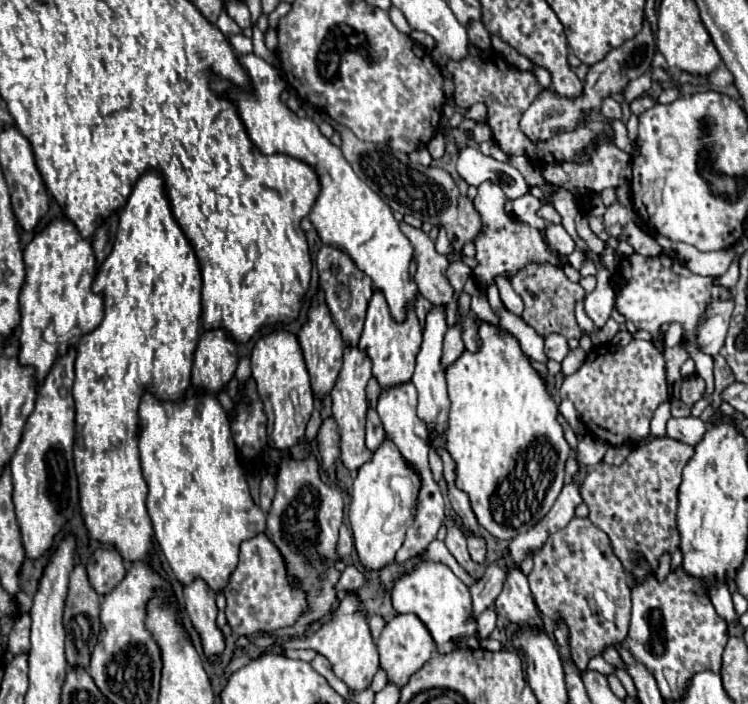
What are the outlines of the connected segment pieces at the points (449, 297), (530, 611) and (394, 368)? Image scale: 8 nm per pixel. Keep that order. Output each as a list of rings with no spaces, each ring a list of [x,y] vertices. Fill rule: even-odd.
[[[405,221],[399,223],[401,231],[407,235],[407,239],[413,245],[413,259],[417,261],[417,273],[413,275],[419,291],[423,297],[427,297],[433,305],[445,305],[447,309],[447,323],[455,325],[459,321],[457,315],[457,301],[453,299],[455,293],[445,277],[445,271],[449,267],[447,257],[435,251],[433,241],[427,237],[425,231],[415,229],[407,225]]]
[[[521,569],[507,571],[507,579],[503,585],[503,591],[495,599],[495,607],[497,607],[499,615],[505,615],[513,623],[543,625],[543,621],[539,617],[541,613],[529,591],[527,577],[521,573]]]
[[[373,289],[373,295],[371,295],[369,307],[367,307],[365,327],[363,327],[363,333],[359,339],[359,347],[369,353],[371,361],[373,361],[373,375],[377,377],[381,387],[391,387],[391,385],[411,381],[419,343],[421,343],[421,323],[415,315],[415,309],[409,307],[407,319],[403,323],[399,323],[391,317],[391,311],[389,311],[389,305],[387,305],[383,293],[379,289]]]

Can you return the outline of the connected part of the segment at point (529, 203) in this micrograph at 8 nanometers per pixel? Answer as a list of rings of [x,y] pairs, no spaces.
[[[527,193],[527,195],[523,195],[523,197],[515,199],[515,201],[507,201],[505,211],[507,211],[509,215],[517,217],[519,221],[525,221],[527,225],[537,227],[537,229],[541,231],[541,235],[543,235],[545,243],[547,243],[547,237],[545,237],[545,221],[537,215],[537,211],[541,209],[542,205],[543,204],[538,198]]]

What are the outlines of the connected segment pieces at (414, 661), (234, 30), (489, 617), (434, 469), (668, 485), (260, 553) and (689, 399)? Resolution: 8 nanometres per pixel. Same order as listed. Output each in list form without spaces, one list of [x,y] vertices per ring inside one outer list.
[[[395,615],[385,625],[377,641],[377,649],[381,655],[381,667],[387,671],[387,677],[395,685],[403,687],[407,679],[427,663],[427,659],[435,651],[435,641],[431,639],[431,633],[427,631],[427,627],[423,627],[423,621],[417,615]]]
[[[221,13],[221,15],[219,15],[217,27],[219,27],[225,35],[239,35],[239,33],[241,33],[241,27],[239,27],[227,13]]]
[[[487,609],[479,615],[479,619],[477,619],[477,631],[479,631],[477,639],[487,639],[491,635],[491,631],[495,629],[495,619],[497,619],[495,611],[491,611],[491,609]]]
[[[435,449],[429,453],[429,469],[431,469],[431,473],[433,473],[435,483],[439,483],[441,477],[443,477],[443,463],[441,463],[441,457],[437,455]]]
[[[663,435],[643,447],[635,447],[621,465],[601,461],[587,469],[589,473],[581,485],[581,497],[589,507],[589,519],[609,535],[623,569],[639,579],[657,571],[659,557],[665,551],[673,553],[679,547],[677,489],[681,471],[691,457],[691,445]]]
[[[257,533],[255,537],[241,543],[239,565],[229,577],[227,587],[223,589],[227,599],[225,615],[233,635],[253,635],[259,631],[277,631],[289,625],[295,625],[295,619],[303,615],[303,591],[291,587],[287,579],[287,567],[283,567],[283,555],[275,551],[275,543],[267,539],[267,533]]]
[[[691,375],[691,377],[683,379],[683,385],[681,385],[681,401],[691,407],[701,397],[705,397],[705,381],[699,375]]]

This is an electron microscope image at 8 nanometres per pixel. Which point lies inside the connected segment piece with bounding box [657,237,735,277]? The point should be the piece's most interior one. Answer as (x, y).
(713, 264)

